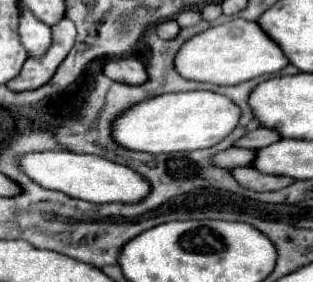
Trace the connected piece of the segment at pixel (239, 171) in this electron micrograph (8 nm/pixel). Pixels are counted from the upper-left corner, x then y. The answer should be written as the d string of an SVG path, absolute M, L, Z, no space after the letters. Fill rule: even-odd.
M236 167L236 169L232 169L232 175L242 187L252 189L252 191L278 191L278 189L284 189L294 183L294 179L290 179L290 177L266 175L254 167ZM258 187L264 187L264 189L258 189ZM266 187L272 187L272 189L266 189Z

